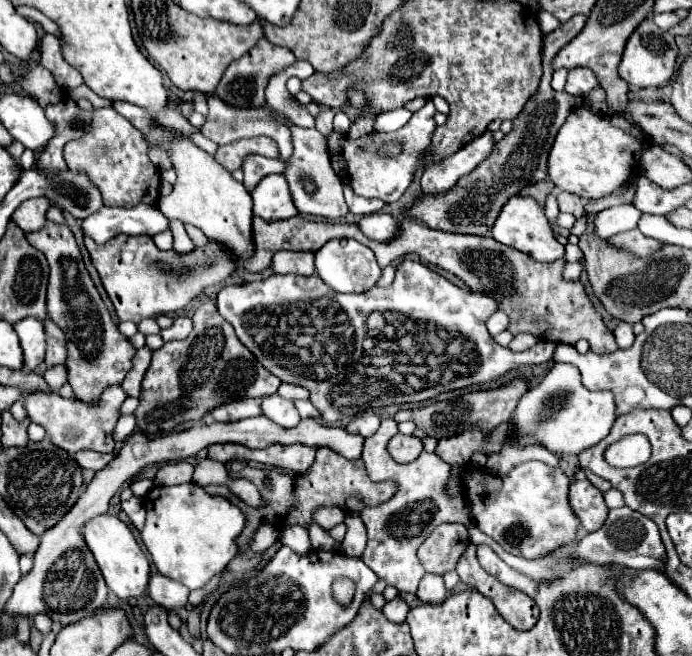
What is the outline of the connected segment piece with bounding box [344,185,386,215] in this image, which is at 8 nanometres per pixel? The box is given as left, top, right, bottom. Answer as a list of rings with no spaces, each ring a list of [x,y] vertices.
[[[344,185],[344,197],[346,197],[346,203],[348,203],[348,209],[354,213],[354,215],[368,215],[368,213],[376,213],[380,211],[386,203],[382,199],[366,199],[366,197],[360,197],[356,195],[350,187]]]

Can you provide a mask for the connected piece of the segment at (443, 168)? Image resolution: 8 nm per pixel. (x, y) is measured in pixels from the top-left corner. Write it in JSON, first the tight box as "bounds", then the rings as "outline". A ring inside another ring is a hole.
{"bounds":[420,131,496,197],"outline":[[[492,131],[482,133],[480,137],[476,137],[474,141],[470,141],[464,149],[460,149],[458,153],[454,153],[452,157],[448,157],[446,161],[434,165],[434,167],[426,167],[420,179],[420,187],[422,193],[430,195],[430,197],[438,197],[442,193],[448,193],[460,177],[472,173],[484,159],[490,157],[490,153],[496,147],[496,139],[492,135]]]}

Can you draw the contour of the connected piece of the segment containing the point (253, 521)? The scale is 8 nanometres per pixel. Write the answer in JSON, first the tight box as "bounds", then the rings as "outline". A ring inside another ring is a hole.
{"bounds":[204,447,396,587],"outline":[[[320,447],[318,453],[316,453],[316,461],[314,465],[310,467],[310,473],[306,473],[306,477],[290,477],[278,469],[254,469],[254,467],[248,467],[248,461],[240,461],[242,465],[246,465],[244,473],[230,473],[232,477],[246,477],[250,481],[254,481],[254,485],[258,489],[262,489],[262,497],[266,497],[266,501],[270,501],[270,505],[266,505],[266,509],[262,511],[256,511],[256,509],[250,509],[248,505],[242,505],[242,501],[238,501],[234,495],[226,493],[226,489],[222,489],[220,485],[206,485],[204,489],[208,493],[214,493],[214,495],[224,495],[228,497],[234,505],[238,505],[238,509],[246,515],[246,527],[244,531],[240,533],[240,537],[236,539],[238,547],[242,553],[238,553],[230,563],[228,563],[228,571],[222,579],[222,587],[230,587],[234,583],[240,581],[240,575],[250,571],[252,567],[256,567],[260,563],[260,557],[262,555],[248,555],[246,553],[246,545],[252,537],[252,533],[256,531],[256,527],[264,521],[276,525],[278,523],[278,529],[286,527],[286,525],[304,525],[308,527],[308,523],[312,521],[312,511],[320,505],[338,505],[342,507],[344,511],[350,511],[350,509],[362,509],[366,505],[374,505],[374,503],[382,503],[386,501],[388,497],[394,495],[396,491],[396,483],[393,481],[385,481],[381,483],[372,483],[370,479],[366,479],[366,469],[362,465],[362,459],[358,461],[346,461],[342,455],[334,453],[332,449],[326,449],[326,447]],[[276,519],[276,521],[272,521]]]}

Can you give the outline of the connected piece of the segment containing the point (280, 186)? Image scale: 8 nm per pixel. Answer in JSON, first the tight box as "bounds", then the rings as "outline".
{"bounds":[252,173,298,221],"outline":[[[282,173],[278,175],[266,175],[254,189],[252,189],[252,201],[254,201],[254,215],[276,221],[276,219],[290,219],[298,215],[298,209],[294,207],[288,181]]]}

